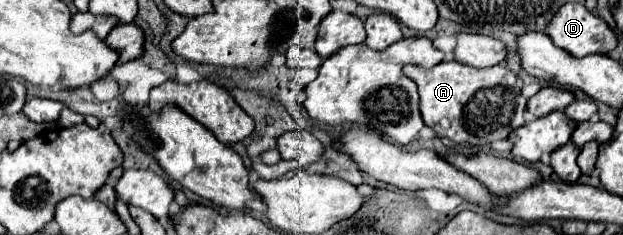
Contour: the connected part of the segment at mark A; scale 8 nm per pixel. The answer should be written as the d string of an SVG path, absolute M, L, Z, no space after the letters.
M441 61L431 69L405 65L403 73L417 83L423 121L427 127L435 129L441 139L453 143L469 141L471 145L483 147L489 141L505 139L509 131L525 123L523 111L527 99L515 87L515 75L509 75L503 65L475 69L457 61Z

